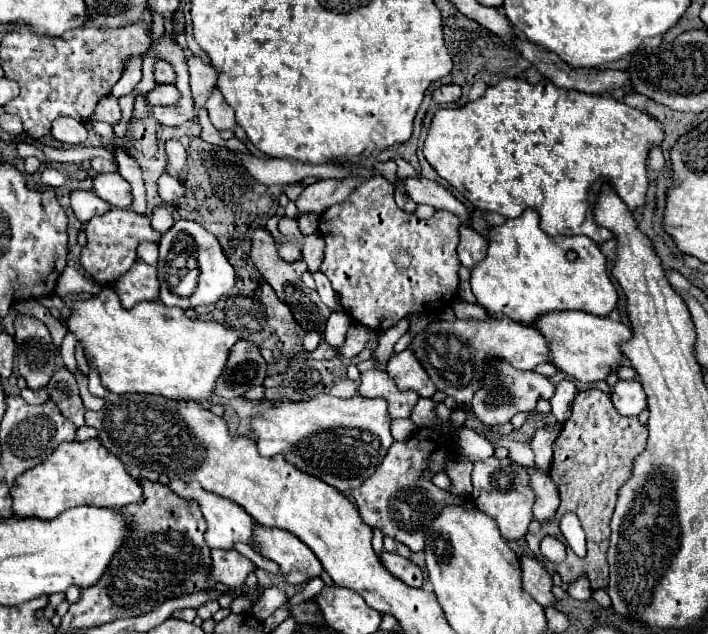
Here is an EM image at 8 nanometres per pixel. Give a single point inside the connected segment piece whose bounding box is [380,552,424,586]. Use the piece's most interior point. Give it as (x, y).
(406, 570)

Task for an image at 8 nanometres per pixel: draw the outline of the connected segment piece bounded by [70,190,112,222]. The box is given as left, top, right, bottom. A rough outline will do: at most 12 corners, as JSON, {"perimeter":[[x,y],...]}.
{"perimeter":[[76,190],[70,196],[74,214],[88,222],[112,206],[100,206],[90,190]]}

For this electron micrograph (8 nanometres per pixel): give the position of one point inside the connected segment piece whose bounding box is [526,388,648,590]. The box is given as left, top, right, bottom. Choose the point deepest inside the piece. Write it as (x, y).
(594, 453)

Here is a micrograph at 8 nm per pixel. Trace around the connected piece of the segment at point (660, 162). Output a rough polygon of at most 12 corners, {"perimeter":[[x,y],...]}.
{"perimeter":[[660,148],[650,150],[648,168],[654,172],[666,170],[666,160]]}

